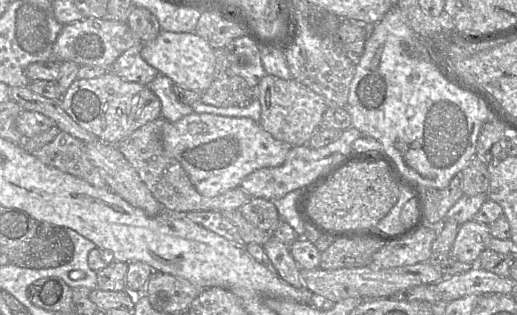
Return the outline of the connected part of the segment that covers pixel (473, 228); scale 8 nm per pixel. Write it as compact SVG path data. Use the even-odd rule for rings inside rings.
M470 220L460 226L451 256L460 262L477 265L490 237L489 225Z

